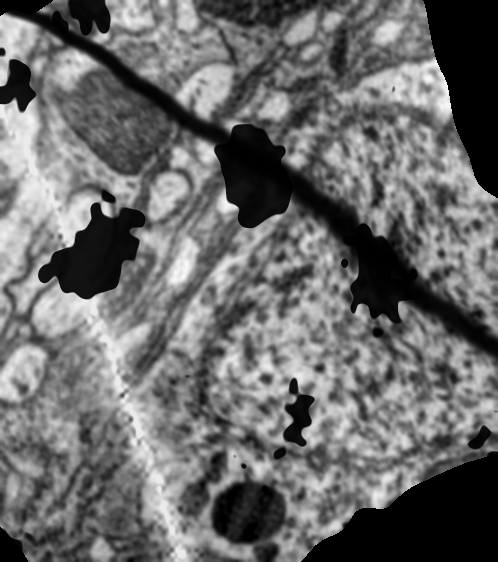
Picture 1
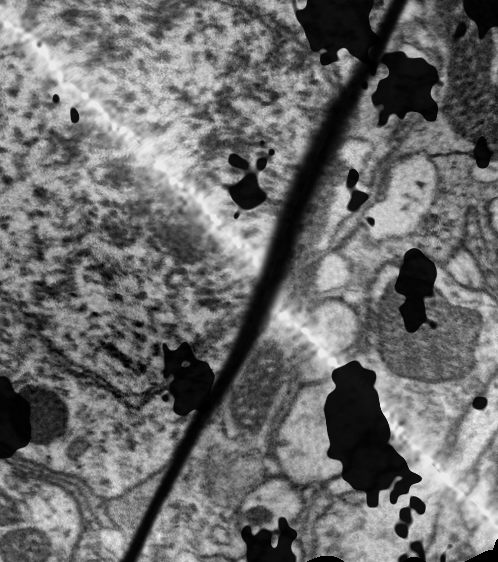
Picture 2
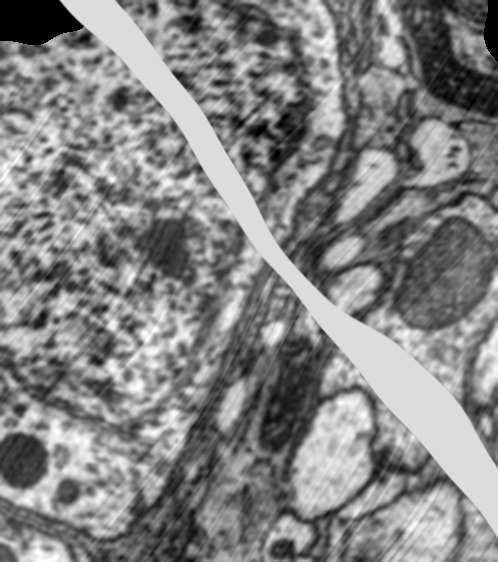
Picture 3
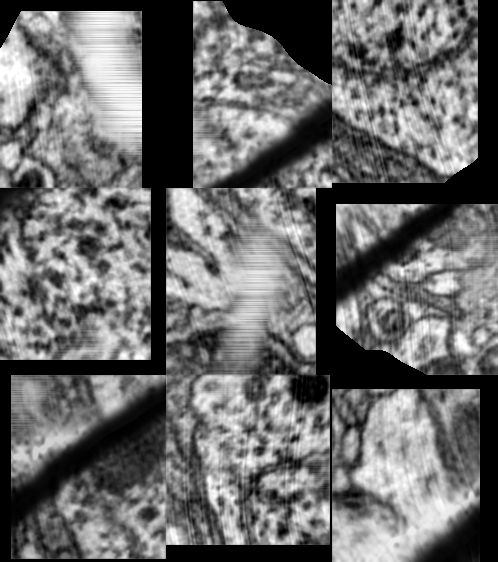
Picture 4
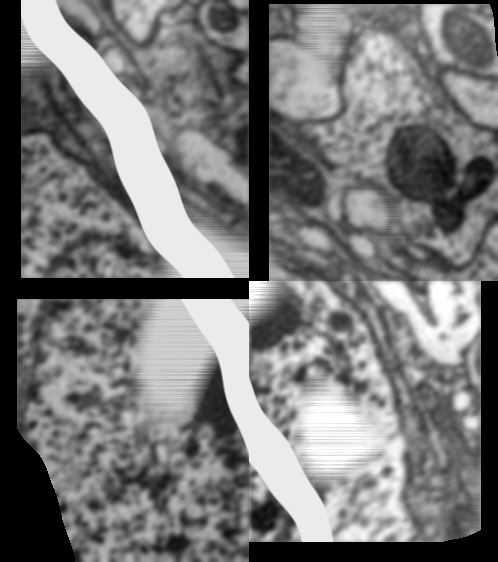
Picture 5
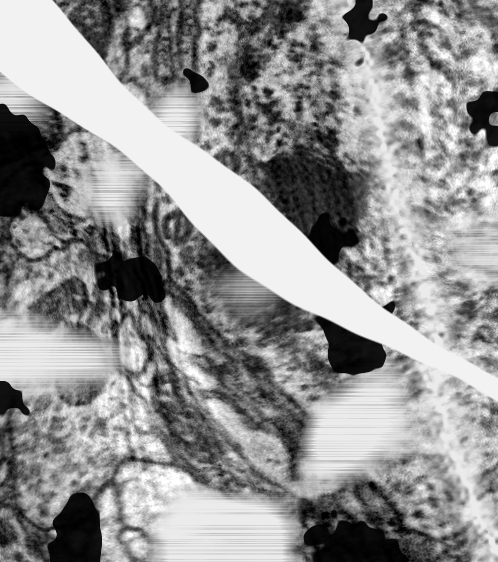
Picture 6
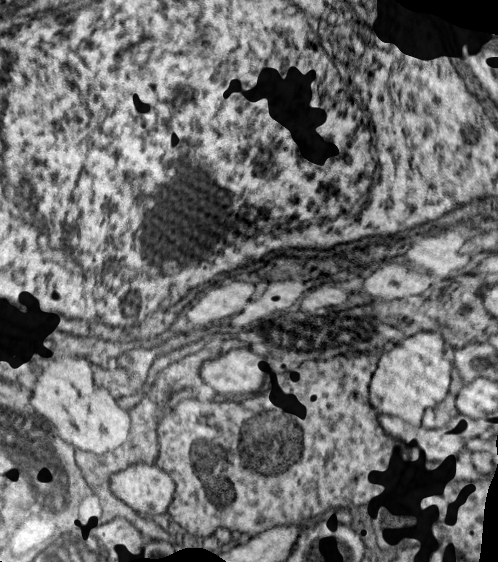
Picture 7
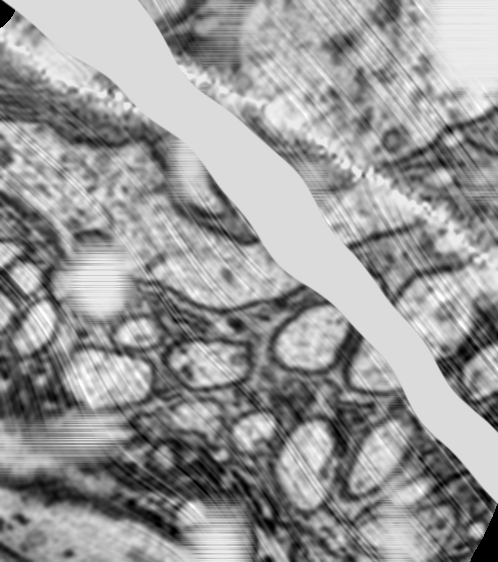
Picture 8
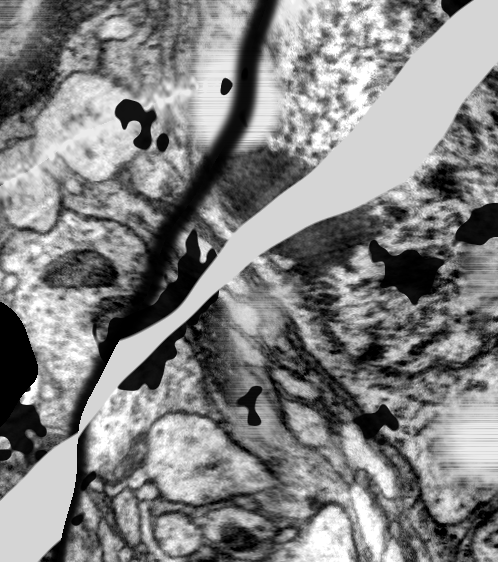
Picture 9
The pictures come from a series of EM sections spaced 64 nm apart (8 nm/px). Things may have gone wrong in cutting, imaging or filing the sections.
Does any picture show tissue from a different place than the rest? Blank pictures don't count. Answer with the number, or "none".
8

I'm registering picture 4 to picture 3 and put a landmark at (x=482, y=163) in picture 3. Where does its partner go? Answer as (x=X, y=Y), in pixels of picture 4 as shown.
(x=476, y=295)

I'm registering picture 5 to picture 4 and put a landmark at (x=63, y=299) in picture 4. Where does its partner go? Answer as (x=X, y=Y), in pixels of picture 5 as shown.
(x=221, y=521)

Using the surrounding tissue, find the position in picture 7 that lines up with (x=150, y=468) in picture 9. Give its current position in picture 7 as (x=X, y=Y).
(x=410, y=410)

